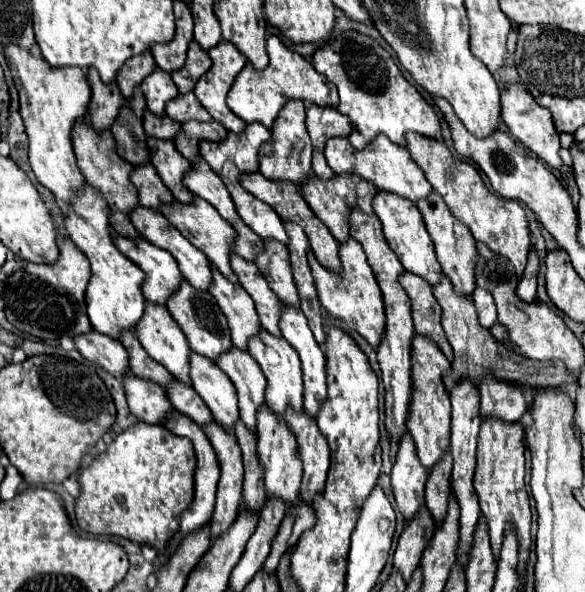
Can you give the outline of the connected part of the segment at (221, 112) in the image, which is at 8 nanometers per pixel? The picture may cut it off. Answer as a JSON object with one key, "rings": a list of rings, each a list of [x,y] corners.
{"rings":[[[225,40],[211,48],[209,56],[213,60],[213,66],[209,68],[209,72],[205,72],[205,76],[201,76],[193,92],[203,104],[203,108],[213,116],[213,120],[223,124],[229,132],[241,134],[247,124],[229,110],[225,100],[235,76],[245,68],[247,58]]]}

